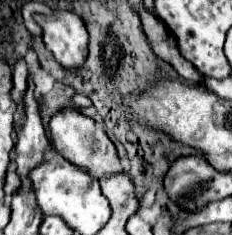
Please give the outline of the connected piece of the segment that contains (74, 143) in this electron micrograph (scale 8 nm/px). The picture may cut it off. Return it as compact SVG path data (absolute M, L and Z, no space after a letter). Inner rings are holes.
M66 107L66 109L62 109L62 111L52 115L48 127L50 127L50 141L52 141L52 145L70 163L88 169L98 179L102 179L102 177L106 177L110 173L122 171L114 143L108 139L106 131L94 123L94 119L82 115L80 111L72 109L72 107Z

